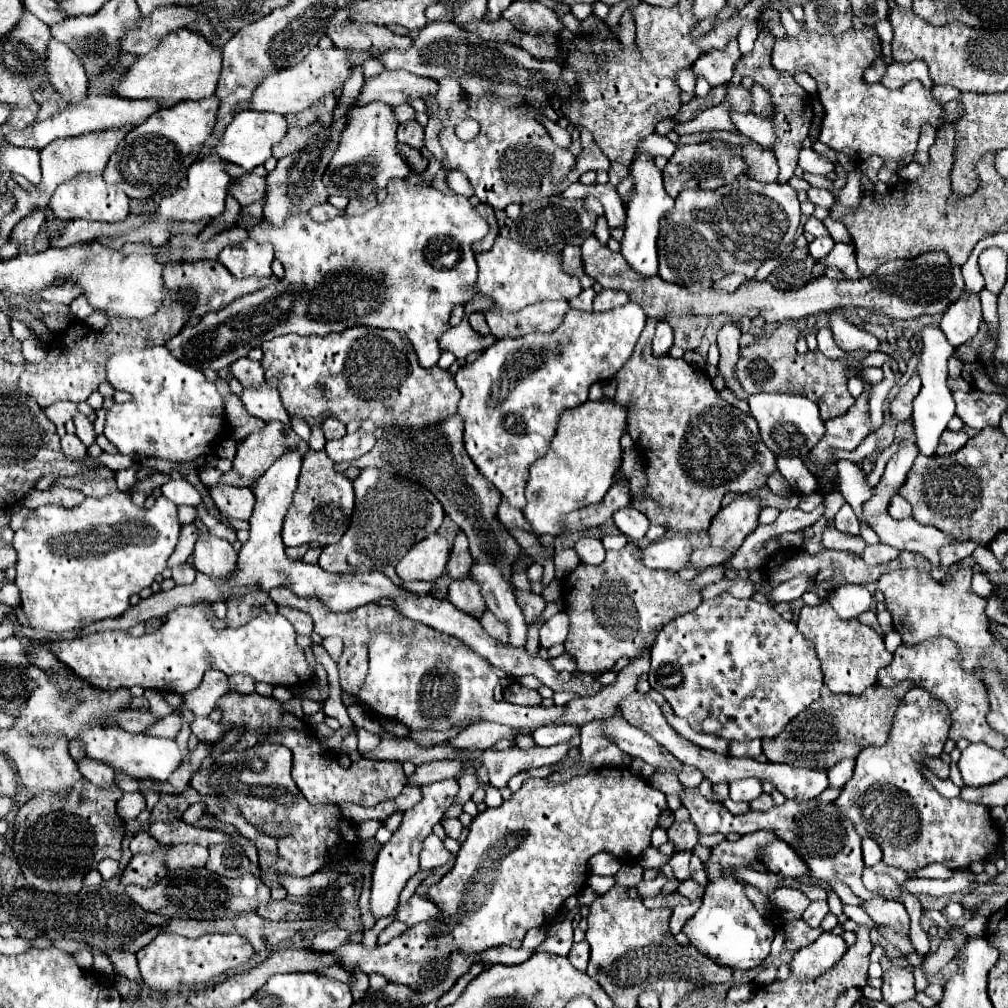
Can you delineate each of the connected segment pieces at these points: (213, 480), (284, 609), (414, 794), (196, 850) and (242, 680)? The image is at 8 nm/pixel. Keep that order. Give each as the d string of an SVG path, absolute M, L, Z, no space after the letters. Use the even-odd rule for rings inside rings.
M209 468L199 472L199 478L206 487L211 487L217 484L221 476L222 473L216 468Z
M279 606L279 614L283 614L293 624L297 634L311 634L313 632L313 620L307 612L301 612L301 610L289 608L289 606Z
M405 786L405 788L403 788L403 792L395 798L395 804L397 804L397 810L405 812L405 810L413 808L419 800L421 800L421 792L419 792L419 788Z
M177 844L167 850L167 866L169 870L177 868L201 868L207 862L207 848L197 844Z
M237 674L233 678L229 678L231 690L239 692L239 694L253 694L255 692L255 680L245 676L245 674Z

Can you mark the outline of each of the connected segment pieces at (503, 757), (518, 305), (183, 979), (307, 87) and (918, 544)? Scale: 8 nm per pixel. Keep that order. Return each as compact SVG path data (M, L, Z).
M561 742L557 746L549 746L549 748L529 748L529 750L521 750L521 748L509 748L509 750L483 750L479 754L479 762L487 768L489 772L489 782L495 788L505 788L509 778L519 774L521 770L527 768L541 768L541 766L549 766L549 764L557 764L561 762L569 752L573 750L573 742Z
M497 236L493 248L489 252L477 254L475 258L479 266L479 278L473 290L477 294L491 296L495 306L503 310L521 310L541 300L571 300L581 292L579 280L561 270L561 254L527 250L511 238Z
M161 932L153 938L151 944L147 944L137 952L137 958L139 958L139 970L145 984L155 992L165 994L181 986L187 986L187 988L205 986L205 984L209 986L213 984L215 978L239 970L243 962L253 958L253 954L255 954L253 946L237 934L207 934L195 940L189 940L179 934Z
M315 46L303 62L285 68L285 70L277 70L269 76L263 78L263 82L255 88L253 98L245 104L241 104L237 108L237 112L241 110L257 110L257 112L277 112L277 114L295 114L301 110L307 110L311 104L315 104L323 94L333 92L337 86L341 86L345 82L345 78L351 74L351 58L345 50L341 48L329 48L323 50L319 46Z
M877 514L877 518L869 518L867 524L879 536L881 544L887 544L899 550L919 552L933 566L939 564L939 548L955 542L947 534L941 534L937 528L923 526L913 518L895 520L889 514Z

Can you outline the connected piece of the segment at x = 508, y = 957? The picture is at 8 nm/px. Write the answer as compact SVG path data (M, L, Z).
M497 946L485 950L477 962L491 962L491 964L505 964L505 966L515 966L525 960L529 960L533 950L527 948L511 948L511 946Z

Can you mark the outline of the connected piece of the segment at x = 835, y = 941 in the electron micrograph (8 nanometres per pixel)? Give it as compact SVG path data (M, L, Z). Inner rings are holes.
M823 932L813 944L801 948L791 960L791 972L797 980L807 980L811 976L823 974L831 966L835 966L847 950L847 944L841 936L833 936L831 932Z

